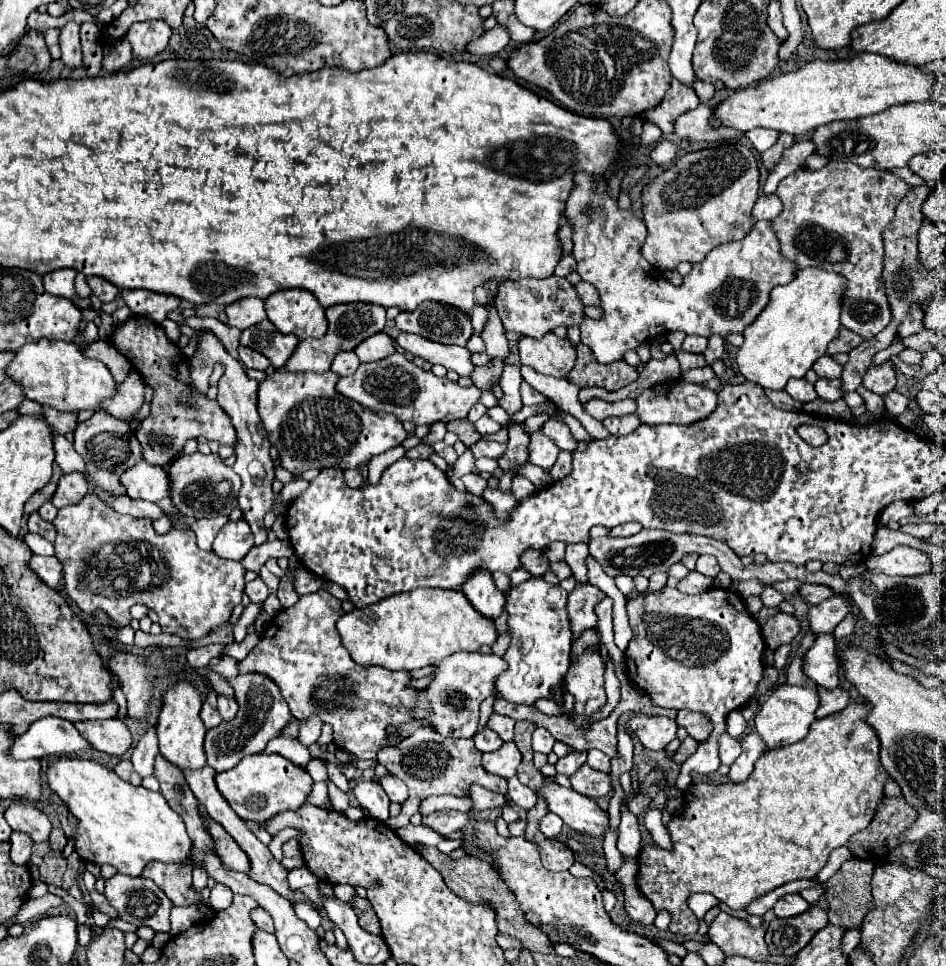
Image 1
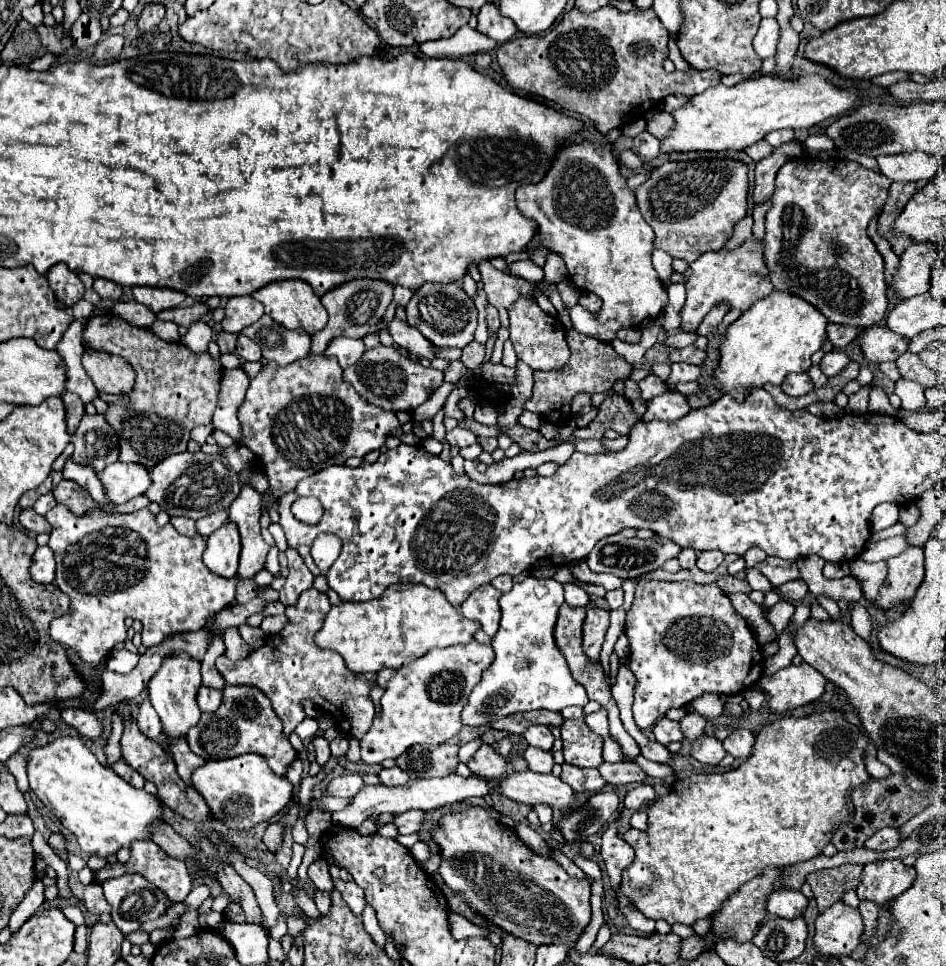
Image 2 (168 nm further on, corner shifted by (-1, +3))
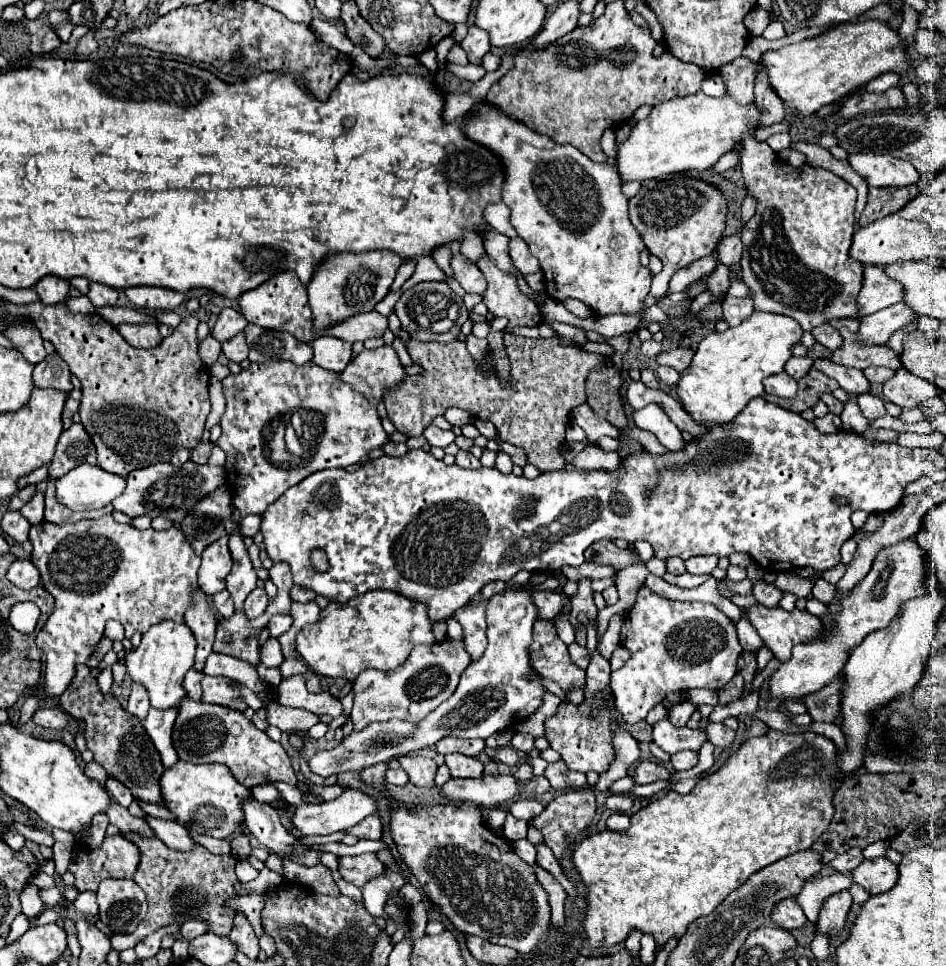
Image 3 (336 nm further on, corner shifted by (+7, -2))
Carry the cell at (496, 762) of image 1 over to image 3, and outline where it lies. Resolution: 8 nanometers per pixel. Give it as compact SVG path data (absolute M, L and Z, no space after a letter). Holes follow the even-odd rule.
M448 754L446 766L450 768L452 778L476 778L484 772L484 764L478 758L470 758L464 754Z

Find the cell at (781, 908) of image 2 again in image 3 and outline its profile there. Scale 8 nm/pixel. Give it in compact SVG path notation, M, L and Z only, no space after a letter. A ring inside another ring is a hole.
M794 898L788 900L780 900L780 904L776 904L776 908L772 908L772 922L784 930L794 930L800 928L806 922L806 916L802 912L802 908L796 904Z

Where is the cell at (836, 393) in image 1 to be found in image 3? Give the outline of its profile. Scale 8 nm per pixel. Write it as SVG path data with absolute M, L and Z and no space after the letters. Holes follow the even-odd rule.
M804 356L804 358L790 358L788 362L786 362L786 374L790 374L792 378L796 378L796 380L800 380L800 378L804 378L808 372L810 372L810 368L812 368L812 358L808 358L808 356Z

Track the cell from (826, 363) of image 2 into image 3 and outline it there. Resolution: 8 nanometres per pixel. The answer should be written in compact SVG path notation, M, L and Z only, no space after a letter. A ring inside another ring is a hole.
M818 358L814 360L814 368L824 372L826 376L834 378L840 388L844 388L846 392L854 392L854 394L862 394L870 388L870 382L866 380L866 376L860 370L852 370L852 368L844 368L840 364L832 364L828 358Z

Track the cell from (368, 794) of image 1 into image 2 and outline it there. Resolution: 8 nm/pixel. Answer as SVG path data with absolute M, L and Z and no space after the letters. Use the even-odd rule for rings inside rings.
M346 773L346 775L334 777L334 779L328 783L326 795L352 799L352 795L356 795L356 791L360 791L360 787L364 787L362 777L360 777L358 773Z

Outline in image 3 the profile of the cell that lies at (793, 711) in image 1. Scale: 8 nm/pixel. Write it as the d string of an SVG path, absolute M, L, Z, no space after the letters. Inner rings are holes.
M902 540L890 548L884 548L876 556L870 574L848 596L842 598L844 610L834 616L834 626L832 630L828 630L828 638L794 646L792 658L788 662L782 662L782 666L770 678L768 694L772 698L784 700L804 698L836 680L846 664L848 650L856 648L870 632L884 628L900 612L900 606L906 600L922 596L926 592L928 572L930 568L924 552L914 540Z

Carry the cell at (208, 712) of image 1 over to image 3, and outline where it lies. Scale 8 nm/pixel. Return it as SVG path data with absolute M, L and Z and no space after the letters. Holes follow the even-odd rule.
M190 670L184 678L184 688L186 688L186 694L188 698L200 702L200 696L202 696L202 686L200 686L200 680L202 680L204 674L196 672L196 670Z

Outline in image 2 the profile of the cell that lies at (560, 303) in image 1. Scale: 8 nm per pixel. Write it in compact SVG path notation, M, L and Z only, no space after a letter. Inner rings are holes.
M488 261L478 263L478 271L482 275L486 297L494 307L508 309L520 295L530 295L532 297L532 289L540 289L540 293L544 293L538 283L530 285L528 281L524 281L520 277L506 275L506 273L494 269Z

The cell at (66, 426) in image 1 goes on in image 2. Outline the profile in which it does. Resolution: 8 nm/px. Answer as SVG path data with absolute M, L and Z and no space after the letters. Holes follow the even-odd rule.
M64 393L64 405L66 405L66 423L68 423L68 433L72 435L84 417L84 403L78 395L74 393Z

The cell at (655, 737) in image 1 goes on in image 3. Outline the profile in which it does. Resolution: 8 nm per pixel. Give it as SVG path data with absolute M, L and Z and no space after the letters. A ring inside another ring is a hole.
M666 718L654 724L652 742L660 746L668 754L676 754L680 750L700 750L700 746L708 740L706 728L704 730L690 730L678 728L670 724Z

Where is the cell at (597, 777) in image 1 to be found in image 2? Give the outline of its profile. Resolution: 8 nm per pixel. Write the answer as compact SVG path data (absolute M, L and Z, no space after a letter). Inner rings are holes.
M562 765L562 775L560 779L568 783L574 791L600 791L606 781L598 773L598 769L582 769L574 765Z

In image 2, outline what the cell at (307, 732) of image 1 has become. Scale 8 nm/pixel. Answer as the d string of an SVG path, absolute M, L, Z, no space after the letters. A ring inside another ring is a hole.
M224 687L222 705L212 715L202 713L200 723L190 727L186 739L190 749L206 759L230 759L246 753L258 753L270 761L270 769L276 775L286 775L288 767L296 759L296 749L290 745L288 737L282 733L280 719L272 715L272 707L268 703L268 697L262 695L262 691L256 691L256 687Z

